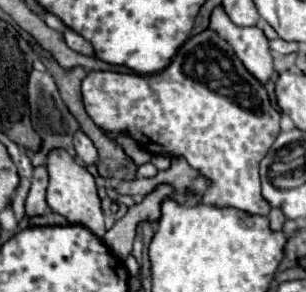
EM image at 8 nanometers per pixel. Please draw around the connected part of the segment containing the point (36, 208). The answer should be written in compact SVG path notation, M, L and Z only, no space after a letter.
M35 167L31 191L29 191L27 203L25 203L25 211L27 211L29 217L47 213L49 207L47 207L47 201L45 201L45 189L47 189L47 169L45 167Z

